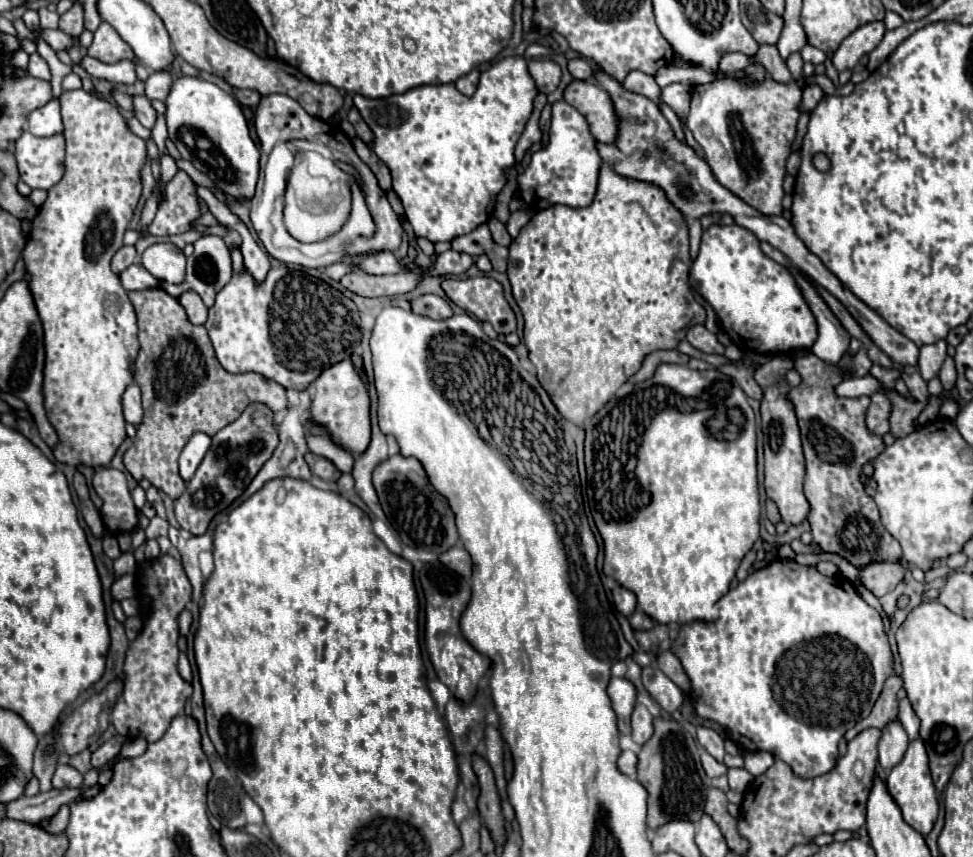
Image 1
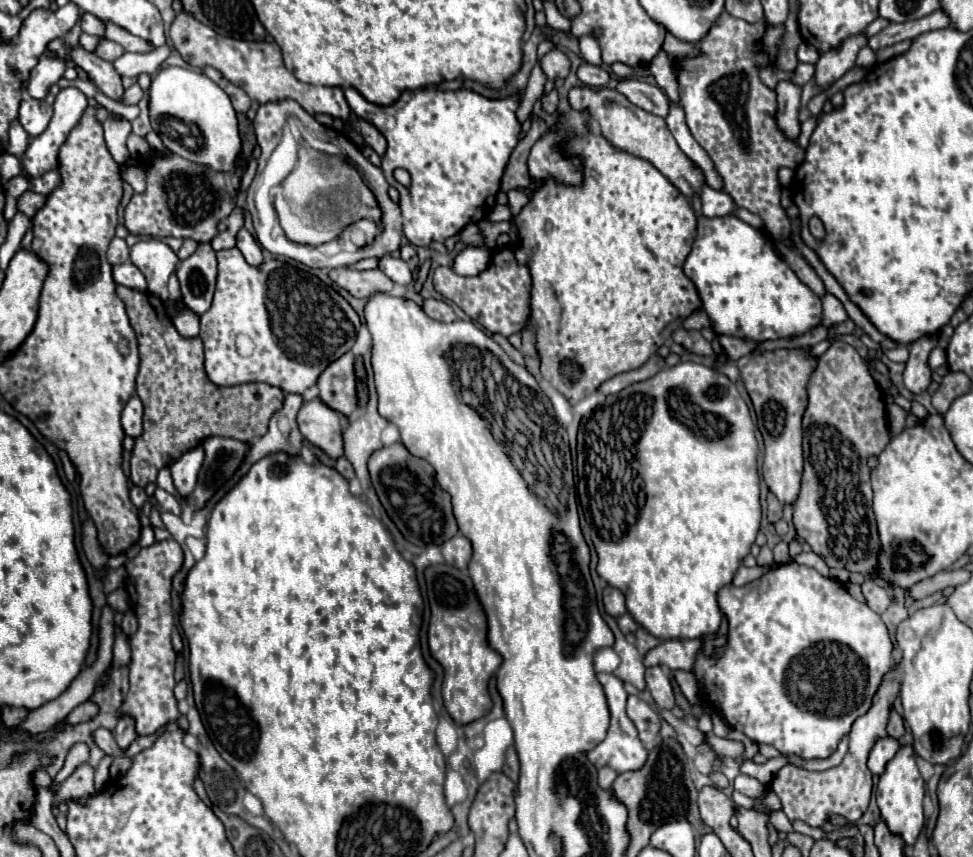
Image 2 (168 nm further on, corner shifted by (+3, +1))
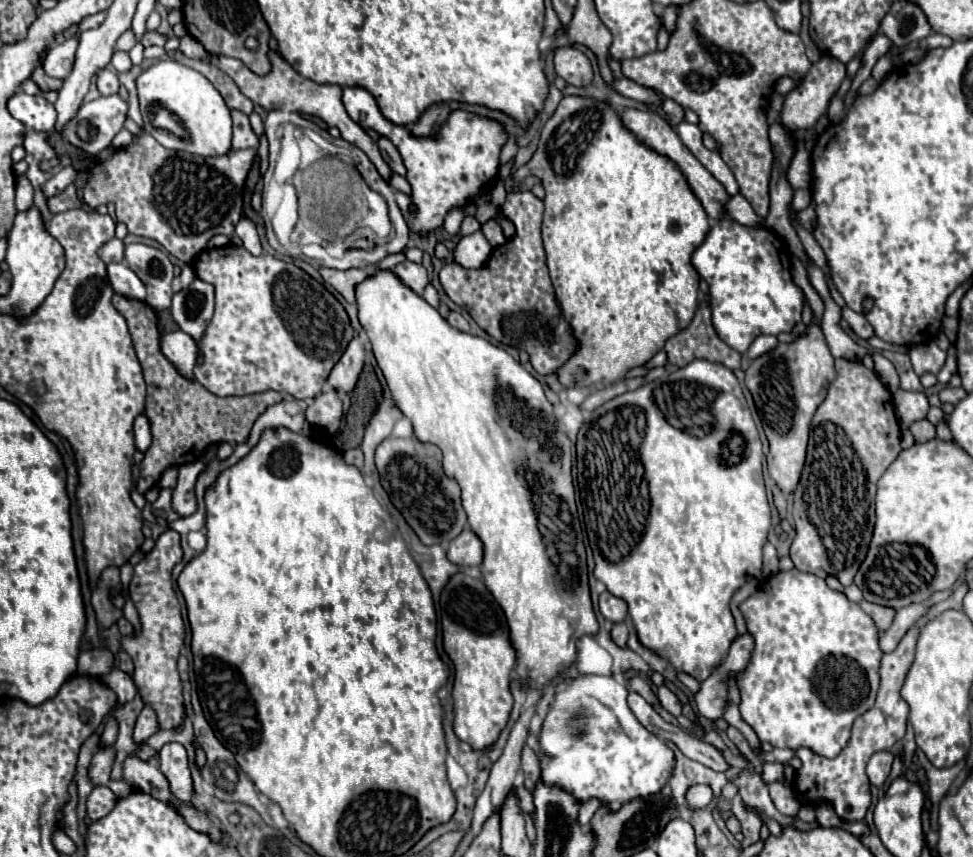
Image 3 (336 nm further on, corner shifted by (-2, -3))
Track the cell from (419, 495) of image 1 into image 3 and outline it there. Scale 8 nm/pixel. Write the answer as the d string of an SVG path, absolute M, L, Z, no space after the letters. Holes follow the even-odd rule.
M387 438L377 446L375 464L381 476L381 486L389 494L393 506L401 512L425 546L447 544L463 532L467 516L461 508L459 486L443 474L441 450L437 446L421 446L421 442L413 438Z

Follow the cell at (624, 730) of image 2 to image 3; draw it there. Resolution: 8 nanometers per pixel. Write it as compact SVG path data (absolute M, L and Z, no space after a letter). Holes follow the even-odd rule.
M577 676L573 684L557 692L539 734L541 778L545 782L559 784L581 802L599 798L611 810L619 810L621 804L633 798L645 798L663 790L667 784L665 772L671 770L675 756L665 742L649 734L649 730L645 730L633 716L627 706L627 694L627 688L621 686L613 676Z

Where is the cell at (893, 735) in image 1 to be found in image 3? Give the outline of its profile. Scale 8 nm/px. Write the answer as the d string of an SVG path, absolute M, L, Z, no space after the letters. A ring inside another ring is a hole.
M877 752L871 756L871 760L867 762L867 776L873 786L883 786L887 782L891 764L893 764L891 752Z

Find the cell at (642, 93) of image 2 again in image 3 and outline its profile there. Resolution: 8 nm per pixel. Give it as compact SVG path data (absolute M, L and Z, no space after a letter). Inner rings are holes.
M665 98L661 102L661 108L663 108L663 112L665 112L665 116L667 116L667 120L669 120L671 126L677 126L683 120L683 108L677 102Z

